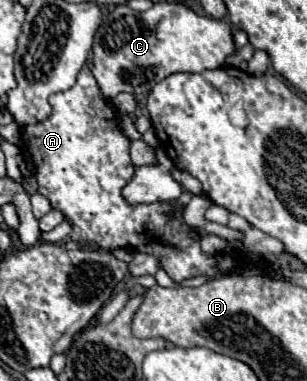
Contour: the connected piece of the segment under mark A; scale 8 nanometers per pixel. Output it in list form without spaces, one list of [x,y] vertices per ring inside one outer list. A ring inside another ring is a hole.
[[[84,65],[78,73],[72,89],[52,95],[48,103],[52,105],[52,113],[44,121],[22,129],[22,149],[28,149],[28,159],[34,165],[38,193],[42,193],[50,205],[62,211],[64,219],[72,223],[72,241],[92,241],[102,253],[124,247],[154,255],[160,267],[176,283],[196,275],[266,275],[264,269],[250,263],[240,263],[230,253],[206,255],[200,247],[198,229],[188,227],[182,221],[182,209],[172,211],[172,201],[130,205],[122,197],[124,185],[136,171],[130,159],[130,139],[120,131],[116,109],[102,95],[88,65]]]

